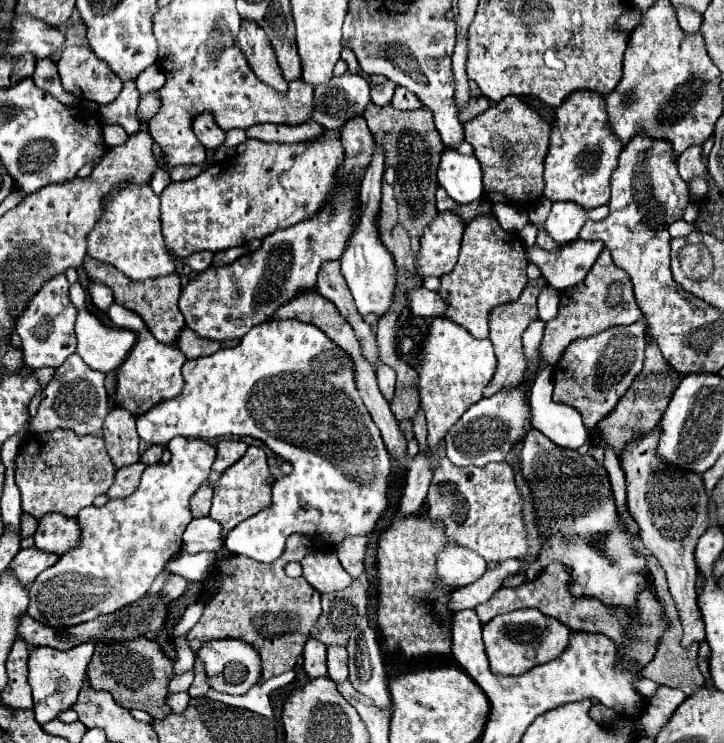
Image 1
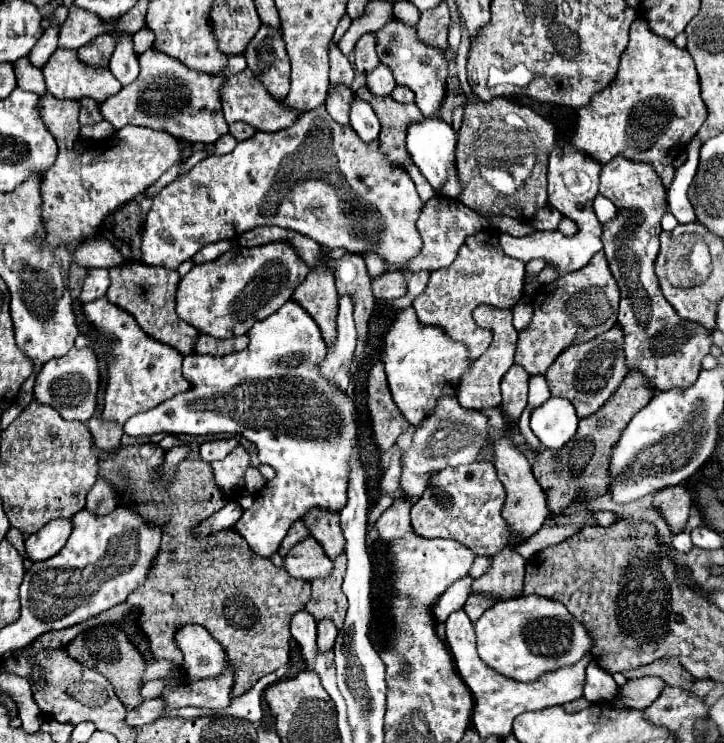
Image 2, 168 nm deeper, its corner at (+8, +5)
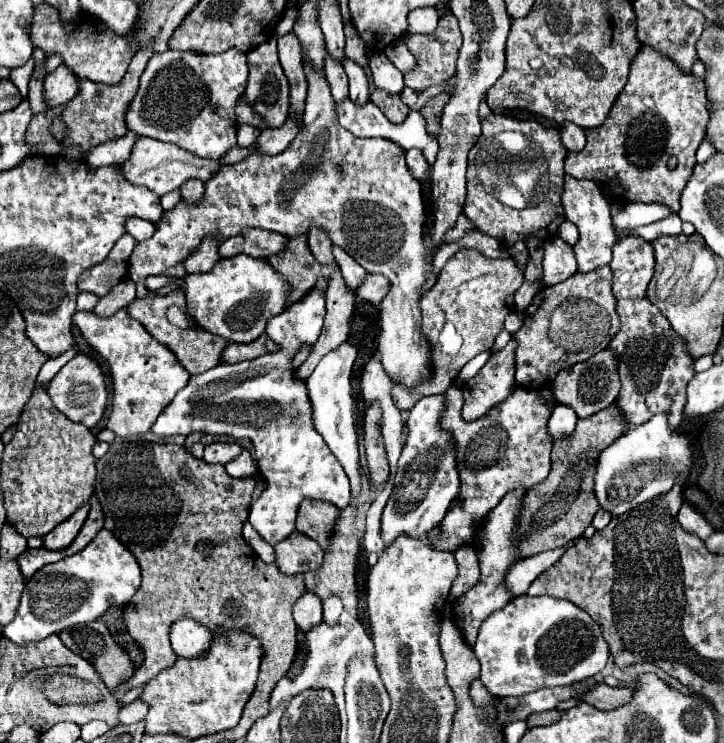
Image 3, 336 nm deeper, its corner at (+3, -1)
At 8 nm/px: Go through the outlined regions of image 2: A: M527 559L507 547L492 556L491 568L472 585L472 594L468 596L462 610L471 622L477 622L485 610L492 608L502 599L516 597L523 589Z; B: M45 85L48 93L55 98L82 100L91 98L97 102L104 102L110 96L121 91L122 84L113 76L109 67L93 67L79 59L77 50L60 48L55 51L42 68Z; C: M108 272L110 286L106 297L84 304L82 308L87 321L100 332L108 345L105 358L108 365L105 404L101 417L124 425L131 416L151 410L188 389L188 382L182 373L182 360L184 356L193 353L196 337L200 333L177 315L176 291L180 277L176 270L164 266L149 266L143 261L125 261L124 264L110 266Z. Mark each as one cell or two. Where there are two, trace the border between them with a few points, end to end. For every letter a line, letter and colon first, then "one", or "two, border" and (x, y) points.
A: two, border (472, 592), (483, 591), (486, 594), (496, 595), (501, 599)
B: one
C: two, border (106, 296), (111, 302), (125, 309), (147, 334), (171, 345), (184, 355)

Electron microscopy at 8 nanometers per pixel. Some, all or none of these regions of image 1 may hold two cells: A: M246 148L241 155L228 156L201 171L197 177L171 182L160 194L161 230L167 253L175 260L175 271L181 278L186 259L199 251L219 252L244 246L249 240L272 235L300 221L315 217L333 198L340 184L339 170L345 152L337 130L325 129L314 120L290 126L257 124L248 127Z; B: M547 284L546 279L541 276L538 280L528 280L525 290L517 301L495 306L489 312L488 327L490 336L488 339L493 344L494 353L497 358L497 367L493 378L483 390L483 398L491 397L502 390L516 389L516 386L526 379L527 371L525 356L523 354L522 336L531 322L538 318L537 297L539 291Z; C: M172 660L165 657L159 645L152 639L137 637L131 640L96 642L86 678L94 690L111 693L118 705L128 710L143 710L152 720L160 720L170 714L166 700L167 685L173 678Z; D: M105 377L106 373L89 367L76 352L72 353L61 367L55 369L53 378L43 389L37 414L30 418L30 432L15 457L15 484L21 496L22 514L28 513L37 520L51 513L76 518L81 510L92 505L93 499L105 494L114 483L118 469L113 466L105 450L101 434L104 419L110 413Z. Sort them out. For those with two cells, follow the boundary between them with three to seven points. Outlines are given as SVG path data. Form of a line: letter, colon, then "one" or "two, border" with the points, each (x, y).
A: two, border (324, 128), (319, 136), (298, 142), (264, 141), (258, 138), (246, 139)
B: one
C: one
D: two, border (30, 432), (48, 432), (55, 428), (66, 428), (78, 434), (100, 433)

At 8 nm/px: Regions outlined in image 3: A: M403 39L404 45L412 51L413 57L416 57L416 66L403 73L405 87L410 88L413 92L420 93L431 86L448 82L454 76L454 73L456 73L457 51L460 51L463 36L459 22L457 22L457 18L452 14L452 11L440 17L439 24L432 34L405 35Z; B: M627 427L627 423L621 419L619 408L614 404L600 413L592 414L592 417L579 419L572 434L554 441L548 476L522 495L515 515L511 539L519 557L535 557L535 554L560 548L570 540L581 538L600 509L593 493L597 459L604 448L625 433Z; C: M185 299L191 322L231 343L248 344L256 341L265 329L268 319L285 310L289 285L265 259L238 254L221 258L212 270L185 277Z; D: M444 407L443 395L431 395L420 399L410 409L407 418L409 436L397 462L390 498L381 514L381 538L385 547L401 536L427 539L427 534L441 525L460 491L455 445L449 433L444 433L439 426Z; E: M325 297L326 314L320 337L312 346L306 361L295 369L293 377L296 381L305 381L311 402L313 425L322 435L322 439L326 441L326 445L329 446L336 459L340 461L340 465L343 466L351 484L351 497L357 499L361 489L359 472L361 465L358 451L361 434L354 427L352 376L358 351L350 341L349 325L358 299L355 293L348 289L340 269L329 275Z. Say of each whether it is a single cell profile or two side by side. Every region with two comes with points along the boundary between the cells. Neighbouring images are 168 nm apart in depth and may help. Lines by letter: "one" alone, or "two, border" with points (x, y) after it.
A: one
B: one
C: one
D: one
E: two, border (349, 339), (347, 338), (340, 345), (326, 353), (319, 360), (311, 374), (304, 380)

